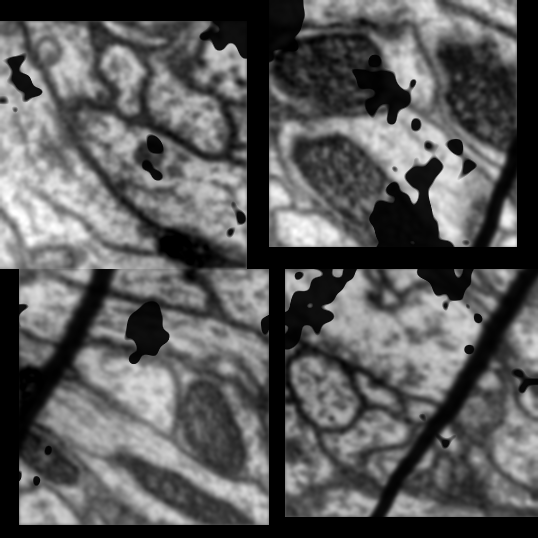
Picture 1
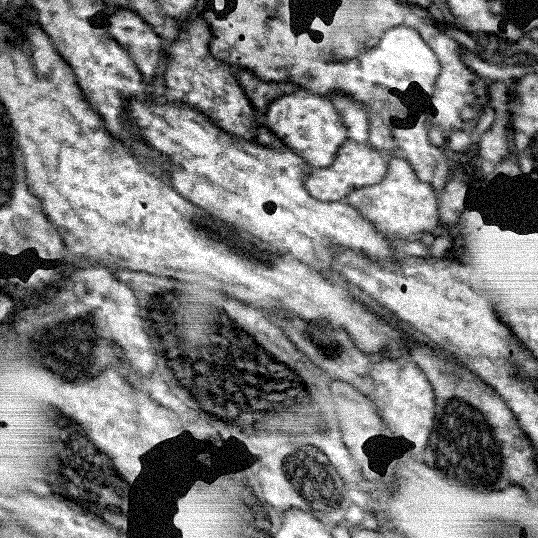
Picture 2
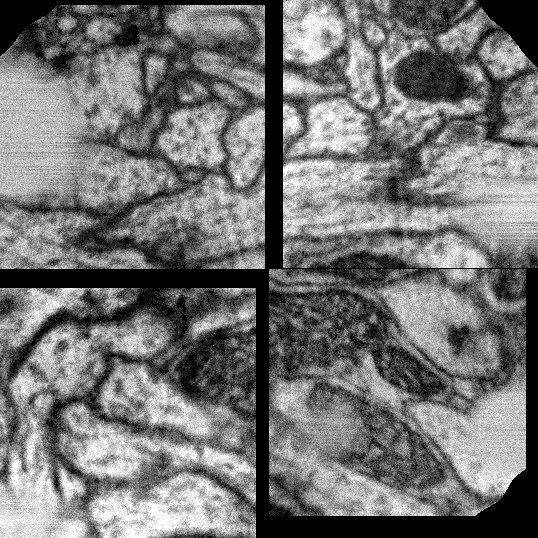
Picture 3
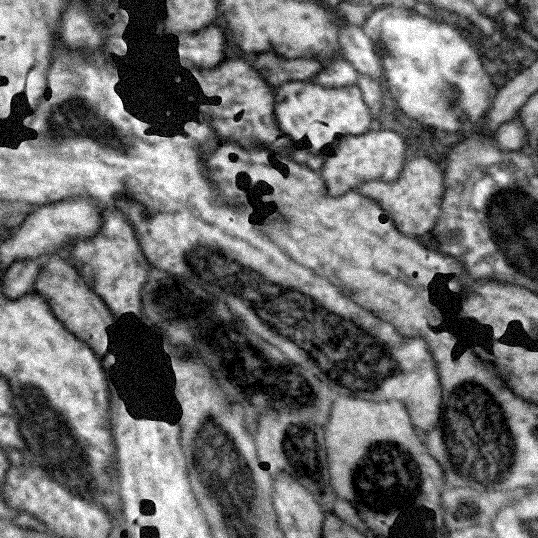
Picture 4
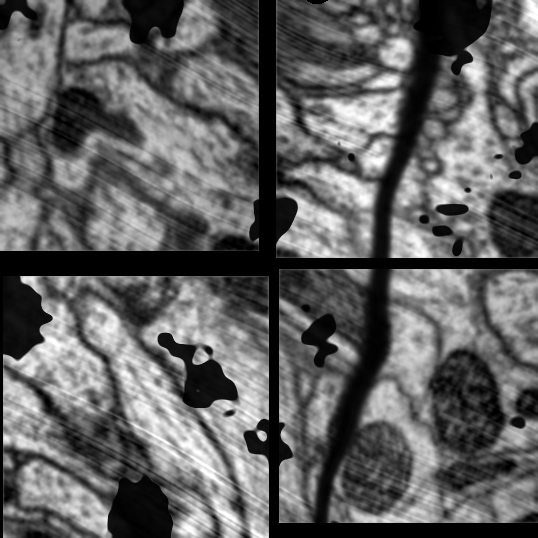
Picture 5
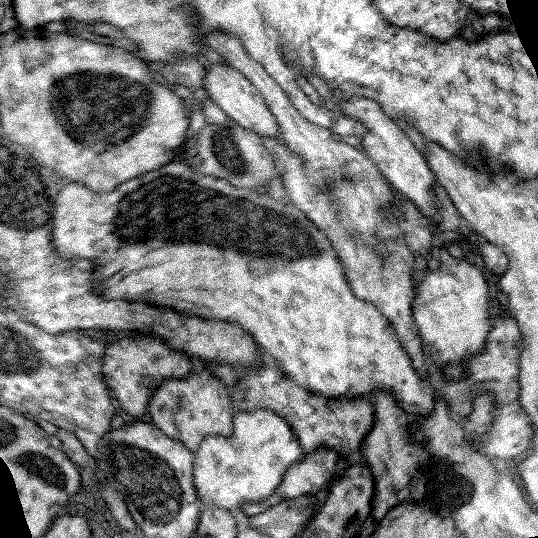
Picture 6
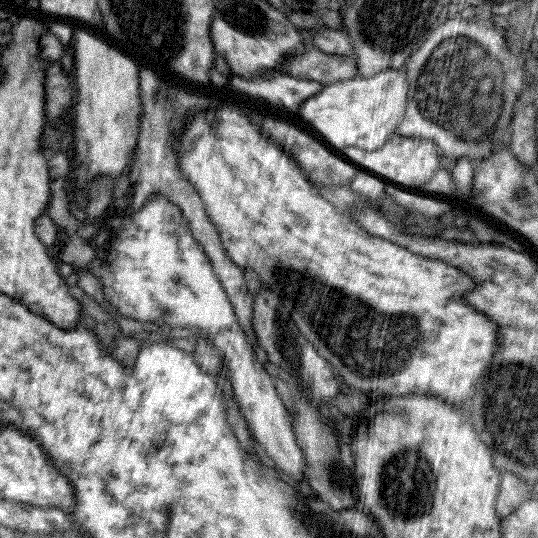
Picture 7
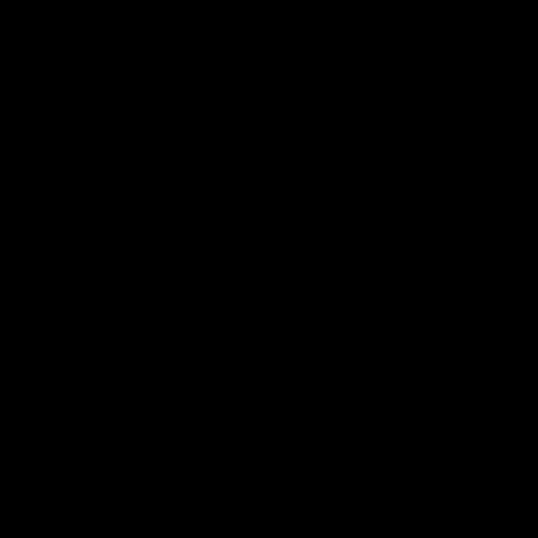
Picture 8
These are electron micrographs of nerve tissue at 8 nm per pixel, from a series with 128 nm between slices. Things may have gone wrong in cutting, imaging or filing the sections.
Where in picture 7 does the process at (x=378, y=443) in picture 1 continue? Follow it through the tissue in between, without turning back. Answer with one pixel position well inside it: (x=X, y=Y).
(x=399, y=164)

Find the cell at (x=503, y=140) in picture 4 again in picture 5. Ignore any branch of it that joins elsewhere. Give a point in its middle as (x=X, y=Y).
(x=508, y=120)

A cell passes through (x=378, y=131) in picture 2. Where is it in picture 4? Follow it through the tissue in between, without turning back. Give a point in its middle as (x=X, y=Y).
(x=372, y=89)

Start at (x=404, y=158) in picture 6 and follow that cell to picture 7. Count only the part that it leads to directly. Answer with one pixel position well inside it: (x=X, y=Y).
(x=127, y=350)

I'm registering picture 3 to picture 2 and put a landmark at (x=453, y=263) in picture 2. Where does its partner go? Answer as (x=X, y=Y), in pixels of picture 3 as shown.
(x=414, y=142)

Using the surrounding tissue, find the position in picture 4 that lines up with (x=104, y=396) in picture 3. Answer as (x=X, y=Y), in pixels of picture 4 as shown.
(x=85, y=261)

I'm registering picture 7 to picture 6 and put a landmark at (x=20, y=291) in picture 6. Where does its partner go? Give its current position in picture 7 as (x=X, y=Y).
(x=514, y=291)

